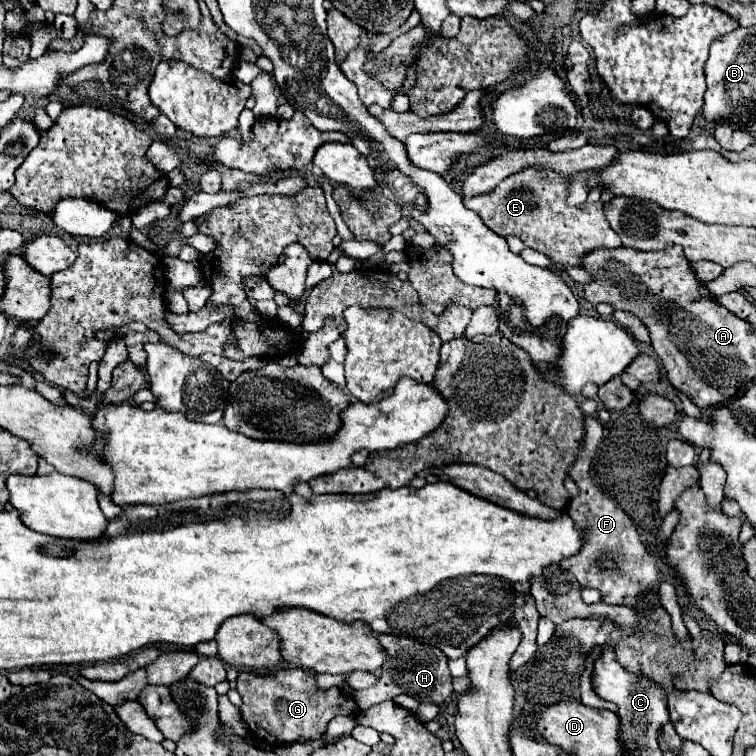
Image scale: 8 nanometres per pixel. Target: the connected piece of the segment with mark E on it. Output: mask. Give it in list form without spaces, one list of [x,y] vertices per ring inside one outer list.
[[[535,167],[523,169],[523,171],[503,179],[491,193],[463,199],[463,203],[467,209],[475,211],[481,217],[481,221],[497,235],[501,235],[501,237],[517,235],[525,243],[525,247],[531,247],[535,251],[545,253],[553,261],[553,267],[557,271],[565,271],[567,267],[581,265],[583,255],[591,253],[595,249],[621,247],[619,235],[615,235],[615,231],[611,231],[611,227],[603,215],[603,203],[597,201],[591,205],[583,203],[579,207],[569,207],[567,205],[567,179],[563,179],[561,173],[555,173],[551,169],[539,169],[539,171],[535,171]]]

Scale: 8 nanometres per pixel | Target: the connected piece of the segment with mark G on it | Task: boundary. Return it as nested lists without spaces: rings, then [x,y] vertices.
[[[285,667],[267,675],[241,671],[237,677],[237,691],[243,699],[241,717],[249,725],[253,737],[267,745],[293,743],[299,737],[305,737],[309,741],[319,739],[319,735],[325,733],[327,723],[333,717],[357,717],[359,713],[357,703],[351,699],[351,695],[347,695],[339,687],[319,689],[315,683],[315,675],[299,667]]]

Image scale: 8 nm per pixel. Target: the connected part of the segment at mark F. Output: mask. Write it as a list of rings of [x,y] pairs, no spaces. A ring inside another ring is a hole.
[[[585,417],[583,451],[579,459],[573,463],[573,467],[569,469],[571,479],[579,485],[579,495],[573,497],[567,507],[567,513],[571,513],[571,519],[577,531],[583,533],[583,547],[579,553],[571,555],[571,559],[563,559],[561,567],[571,571],[583,587],[599,589],[603,593],[605,603],[633,607],[635,603],[641,601],[641,593],[657,589],[661,581],[661,573],[659,573],[655,559],[649,555],[649,551],[641,543],[637,527],[627,517],[627,513],[613,499],[609,499],[597,485],[593,485],[589,477],[589,463],[591,463],[591,457],[595,455],[597,443],[601,441],[601,435],[603,435],[603,427],[599,419]],[[601,555],[611,555],[613,561],[617,563],[617,569],[599,567]]]

